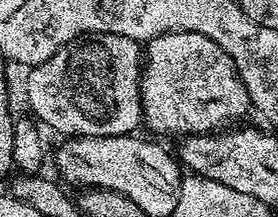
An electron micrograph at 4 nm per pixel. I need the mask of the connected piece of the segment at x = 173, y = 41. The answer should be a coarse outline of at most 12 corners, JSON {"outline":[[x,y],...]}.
{"outline":[[210,36],[143,48],[141,115],[196,136],[250,111],[247,86]]}

